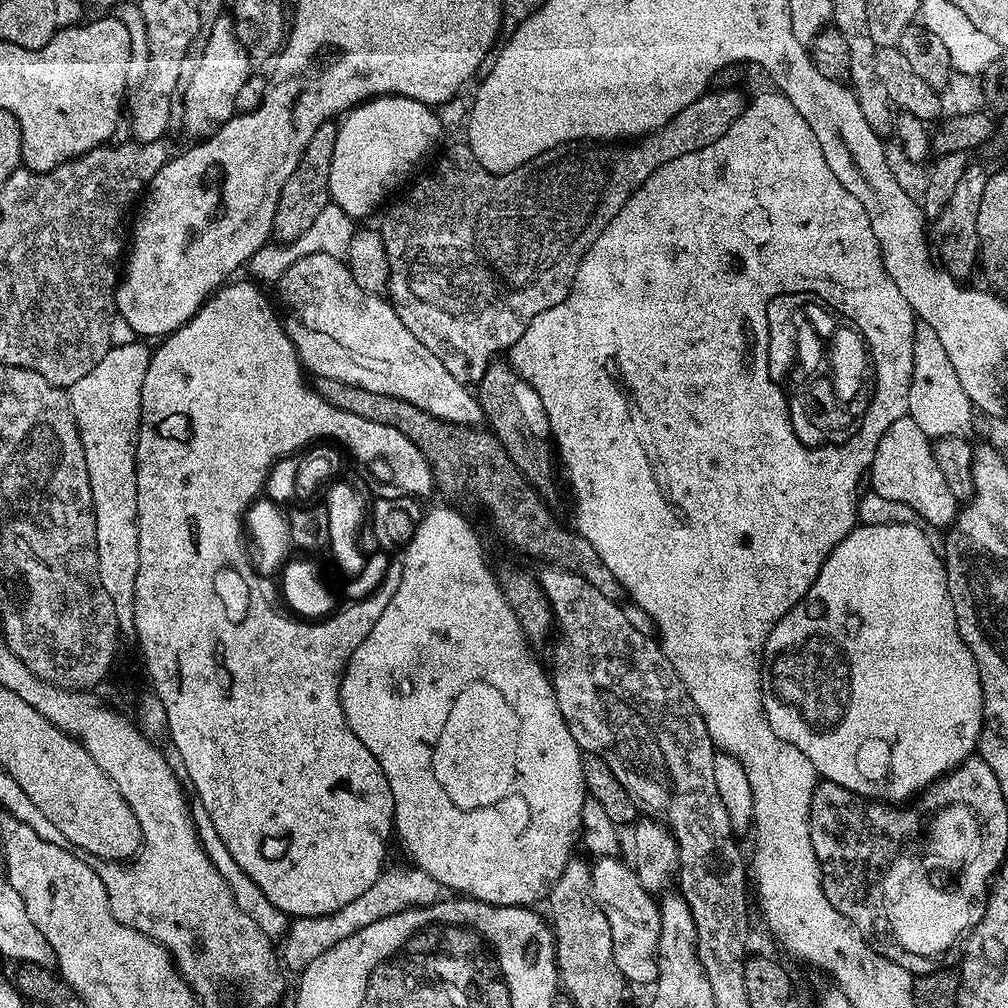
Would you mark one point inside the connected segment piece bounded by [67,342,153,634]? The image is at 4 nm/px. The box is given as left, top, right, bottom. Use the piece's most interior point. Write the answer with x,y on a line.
106,403

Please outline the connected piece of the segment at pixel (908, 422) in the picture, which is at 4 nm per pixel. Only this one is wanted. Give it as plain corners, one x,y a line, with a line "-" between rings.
911,416
898,418
898,422
894,422
894,426
890,426
886,434
882,434
882,442
878,442
874,450
870,469
871,491
882,498
890,498
894,502
910,506
921,521
925,520
923,523
929,529
944,530
955,520
958,502
954,494
950,494
950,486
946,486
942,470
938,470
932,445
933,441
918,427
918,422
914,422

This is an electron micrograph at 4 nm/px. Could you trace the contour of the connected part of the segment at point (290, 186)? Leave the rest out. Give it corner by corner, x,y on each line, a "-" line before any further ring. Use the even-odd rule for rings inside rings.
332,122
320,124
318,130
314,130
314,138
310,138
294,174
286,182
286,186
282,186
282,194
278,198
272,223
272,231
277,241
292,241
300,234
304,234
313,225
314,218
318,217
323,208
330,203
328,183
330,182
330,162
334,158
336,130
337,125

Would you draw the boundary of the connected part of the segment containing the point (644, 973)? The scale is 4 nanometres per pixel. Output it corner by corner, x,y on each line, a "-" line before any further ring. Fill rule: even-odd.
612,854
599,857
597,864
591,865
592,893
598,906
604,908
606,918
610,922
612,941
614,942
614,962
618,962
618,970
622,970
625,981
636,984
655,985
656,951
660,937
660,910
653,902
653,897
638,882
638,874
633,865
623,864

